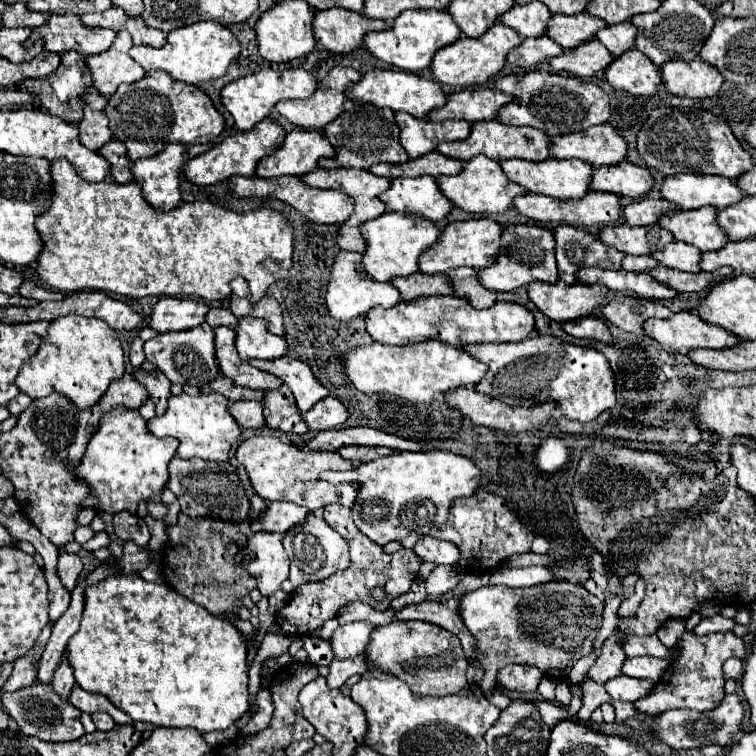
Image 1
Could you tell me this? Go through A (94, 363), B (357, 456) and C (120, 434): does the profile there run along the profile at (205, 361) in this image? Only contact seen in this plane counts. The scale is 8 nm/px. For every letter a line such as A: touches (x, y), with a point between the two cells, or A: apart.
A: apart
B: apart
C: apart

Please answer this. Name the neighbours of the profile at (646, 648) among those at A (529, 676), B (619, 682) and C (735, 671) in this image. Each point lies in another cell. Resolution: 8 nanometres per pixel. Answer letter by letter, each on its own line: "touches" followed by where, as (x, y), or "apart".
A: apart
B: apart
C: apart

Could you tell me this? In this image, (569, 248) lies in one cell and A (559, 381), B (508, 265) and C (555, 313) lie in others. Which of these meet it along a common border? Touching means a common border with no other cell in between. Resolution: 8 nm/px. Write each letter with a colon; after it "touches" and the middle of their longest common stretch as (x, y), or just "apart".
A: apart
B: touches (554, 254)
C: touches (567, 282)

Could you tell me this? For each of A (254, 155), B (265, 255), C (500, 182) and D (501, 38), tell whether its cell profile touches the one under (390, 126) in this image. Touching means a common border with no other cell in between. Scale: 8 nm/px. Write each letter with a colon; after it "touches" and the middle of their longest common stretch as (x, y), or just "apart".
A: apart
B: apart
C: apart
D: apart

